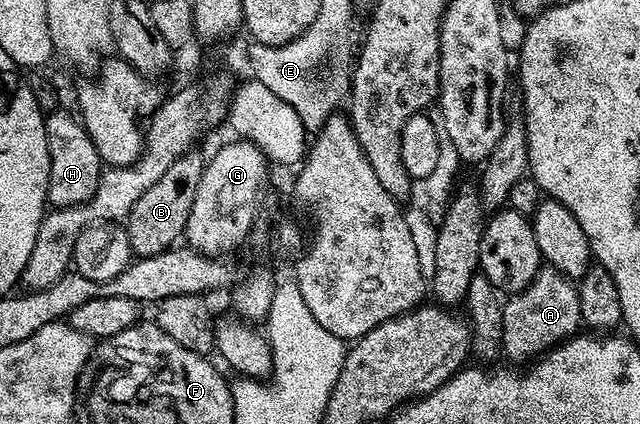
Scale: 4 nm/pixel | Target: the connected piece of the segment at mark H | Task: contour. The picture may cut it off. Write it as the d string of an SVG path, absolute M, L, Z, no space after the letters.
M66 107L54 109L44 116L45 139L49 147L49 183L47 200L54 208L68 209L71 205L83 205L97 191L99 174L105 166L99 160L99 152L82 120Z

